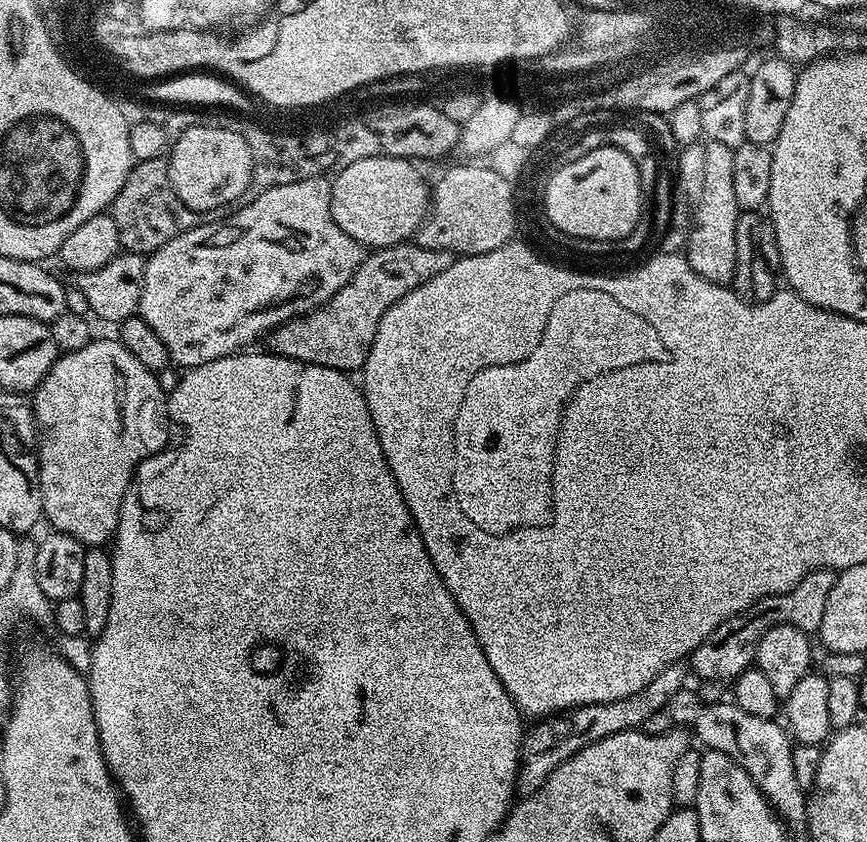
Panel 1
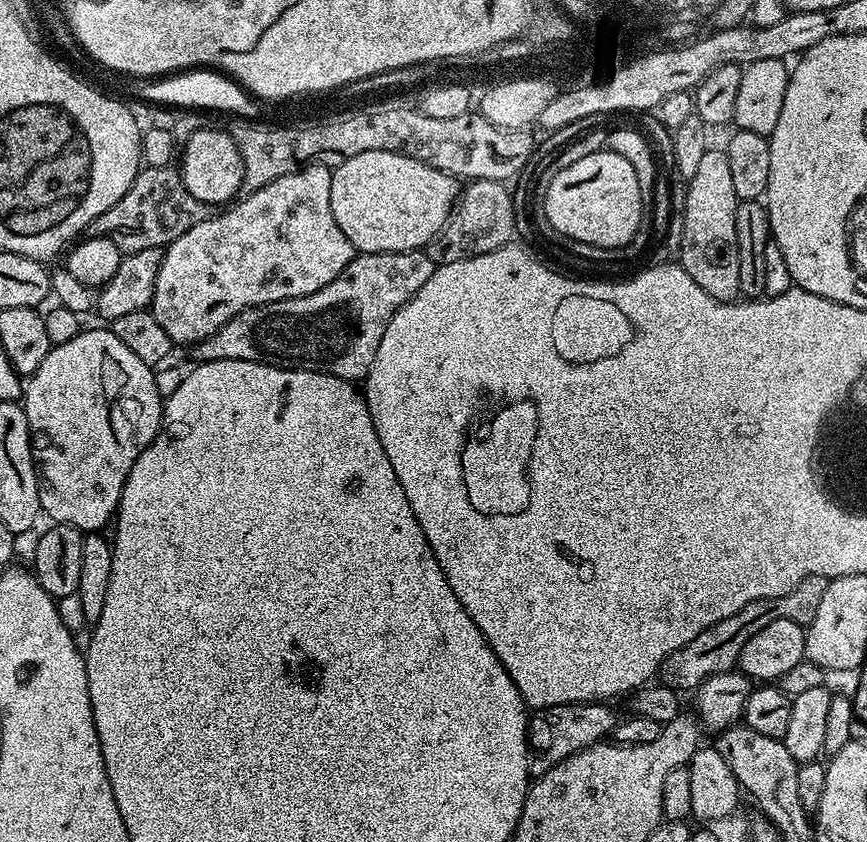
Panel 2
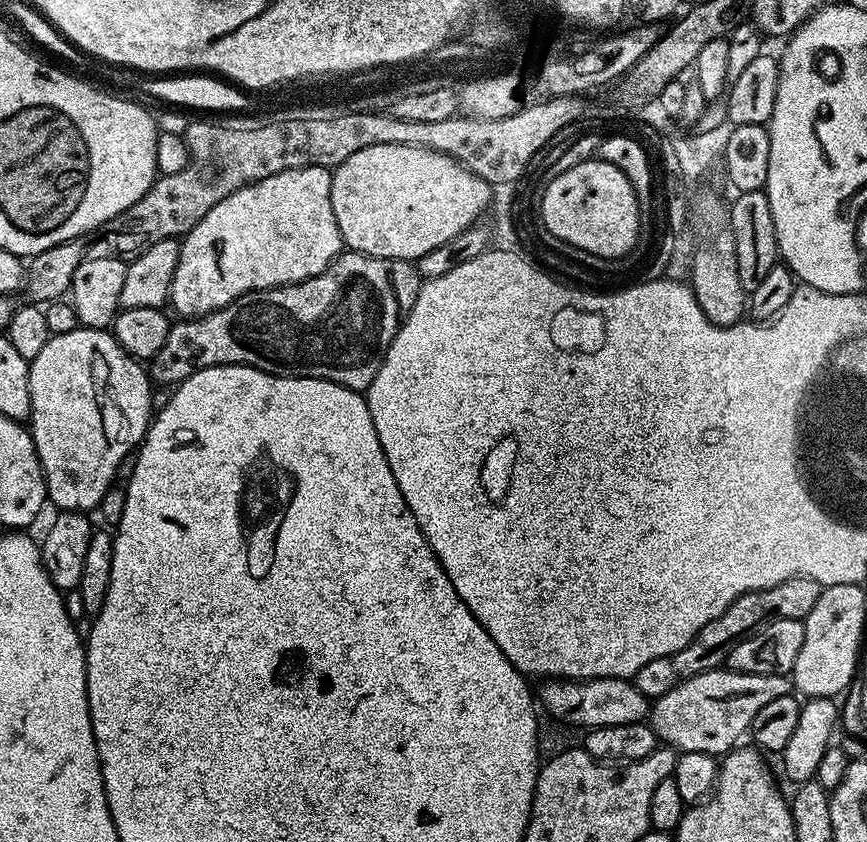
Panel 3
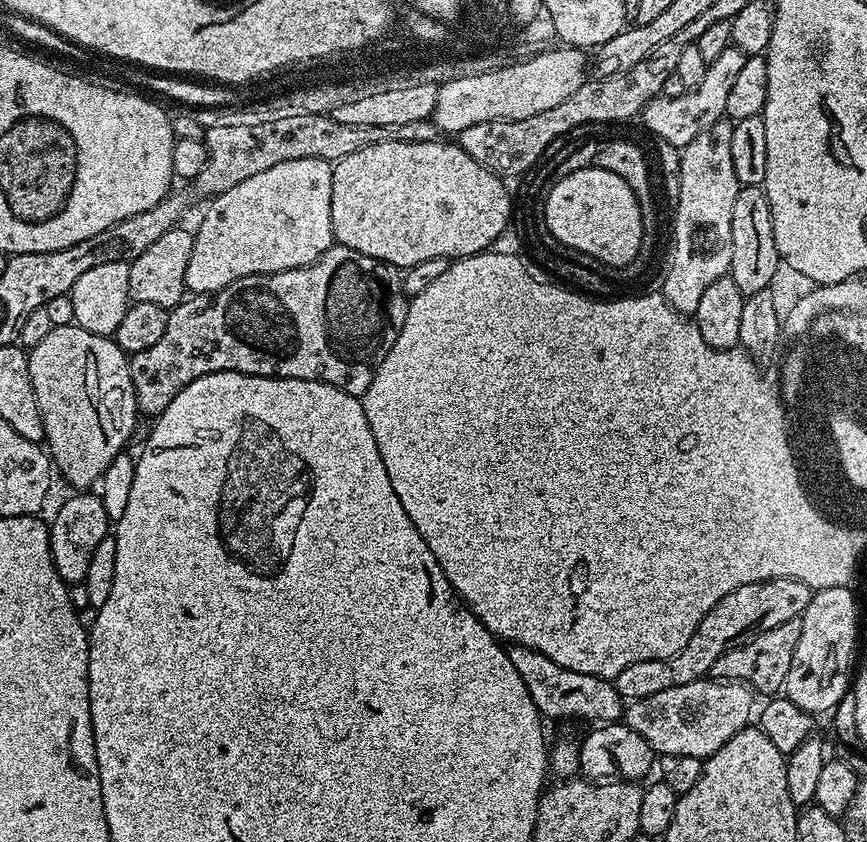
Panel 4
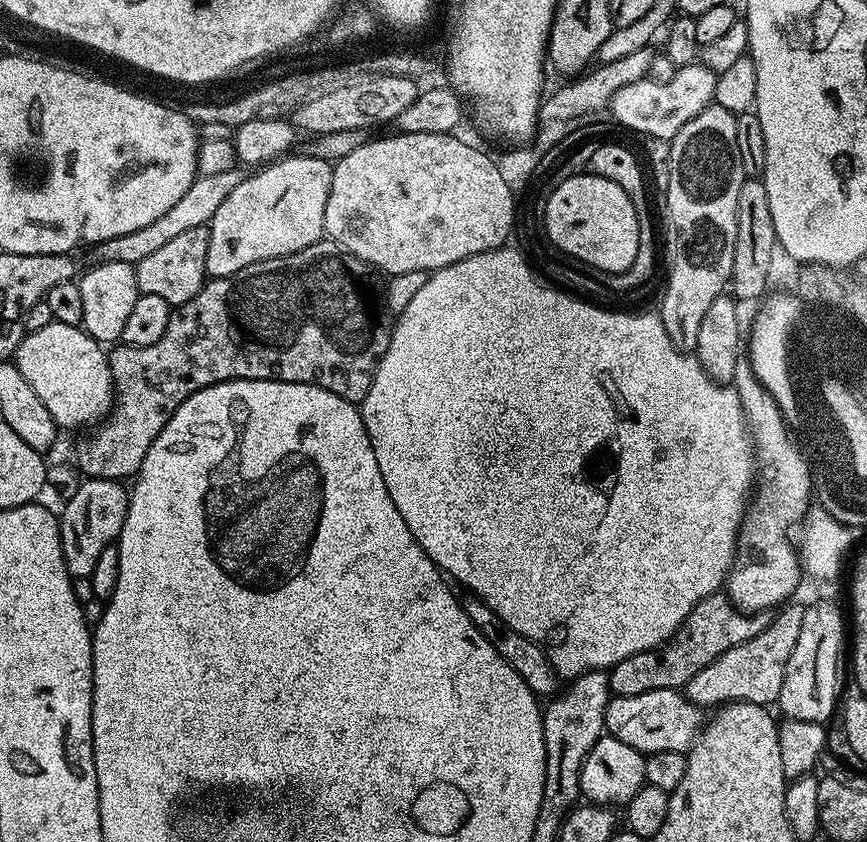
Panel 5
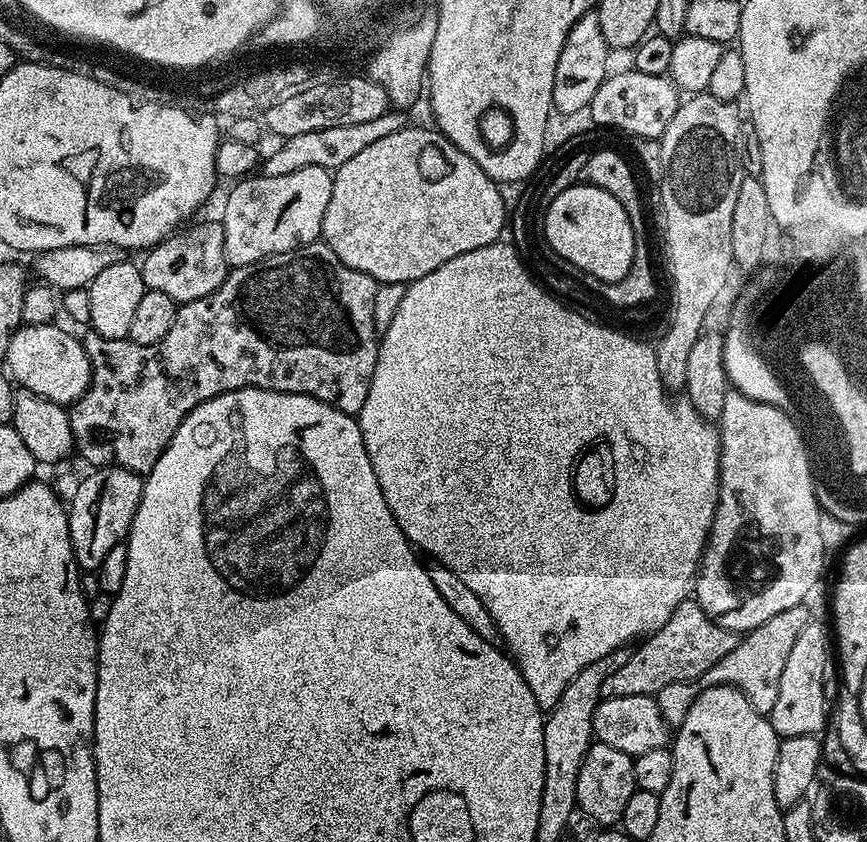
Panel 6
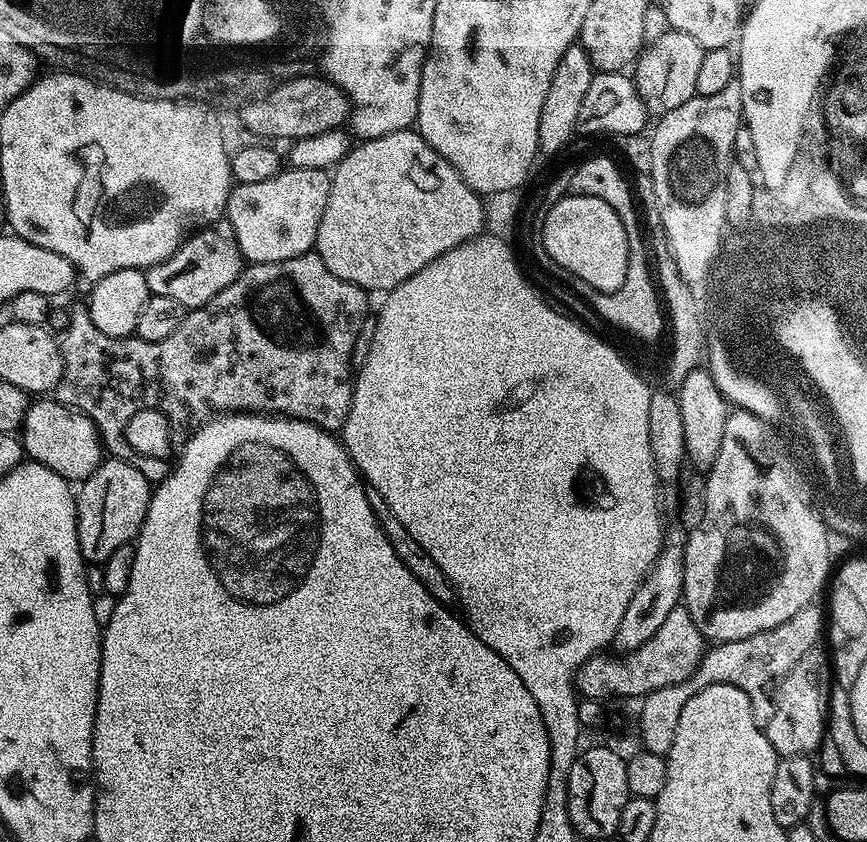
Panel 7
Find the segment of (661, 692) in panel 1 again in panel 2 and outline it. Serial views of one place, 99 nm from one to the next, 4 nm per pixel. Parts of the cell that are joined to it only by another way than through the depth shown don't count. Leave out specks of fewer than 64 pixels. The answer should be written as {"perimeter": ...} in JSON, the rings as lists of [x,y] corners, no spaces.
{"perimeter":[[[581,702],[541,708],[528,726],[528,767],[533,777],[546,774],[558,762],[590,746],[607,741],[615,733],[618,715],[608,702]]]}

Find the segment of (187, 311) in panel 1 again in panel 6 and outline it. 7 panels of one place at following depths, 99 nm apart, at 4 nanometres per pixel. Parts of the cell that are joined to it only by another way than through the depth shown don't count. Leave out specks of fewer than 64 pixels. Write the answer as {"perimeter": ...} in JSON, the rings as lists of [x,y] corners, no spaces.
{"perimeter":[[[306,166],[292,174],[268,177],[263,174],[252,174],[247,178],[237,179],[228,197],[224,200],[224,249],[226,258],[232,268],[241,268],[258,262],[274,254],[286,254],[303,244],[315,244],[324,227],[326,206],[330,206],[333,173],[321,166]]]}

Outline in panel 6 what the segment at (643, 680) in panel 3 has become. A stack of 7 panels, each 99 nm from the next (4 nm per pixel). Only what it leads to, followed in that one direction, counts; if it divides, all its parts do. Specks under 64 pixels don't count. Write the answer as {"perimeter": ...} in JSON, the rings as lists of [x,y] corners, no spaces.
{"perimeter":[[[694,598],[683,600],[670,614],[666,626],[651,633],[633,651],[630,662],[622,666],[622,670],[614,670],[606,682],[602,682],[603,698],[630,698],[630,694],[655,696],[656,693],[670,686],[670,682],[690,682],[697,680],[710,666],[718,666],[734,646],[738,646],[741,633],[731,632],[718,622],[714,622],[702,610],[702,606]]]}

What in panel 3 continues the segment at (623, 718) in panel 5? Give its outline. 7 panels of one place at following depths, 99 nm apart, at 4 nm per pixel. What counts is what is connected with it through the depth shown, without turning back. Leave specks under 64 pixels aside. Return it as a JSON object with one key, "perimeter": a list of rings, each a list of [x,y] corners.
{"perimeter":[[[731,670],[703,672],[655,697],[650,708],[650,723],[665,745],[680,752],[705,752],[720,758],[732,751],[749,735],[752,719],[766,702],[793,691],[788,676],[742,674]]]}

